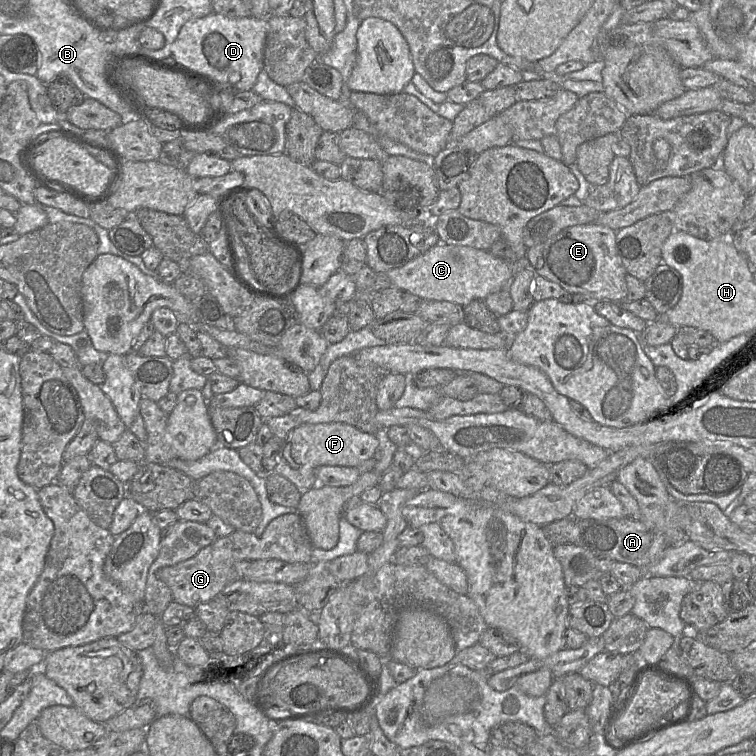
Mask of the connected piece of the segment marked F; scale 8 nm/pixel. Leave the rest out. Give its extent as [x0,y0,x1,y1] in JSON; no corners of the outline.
[275,422,379,493]

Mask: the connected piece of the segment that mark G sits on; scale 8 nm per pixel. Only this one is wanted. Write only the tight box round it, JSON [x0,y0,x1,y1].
[158,511,314,608]

